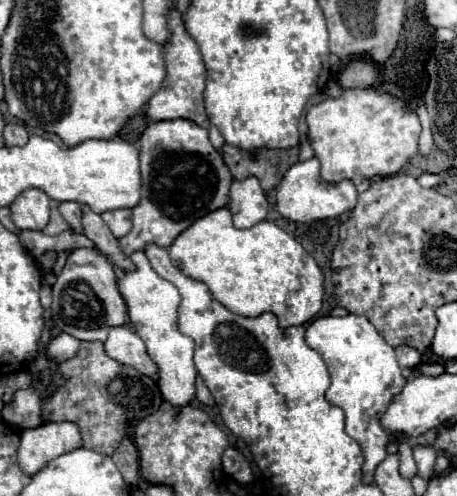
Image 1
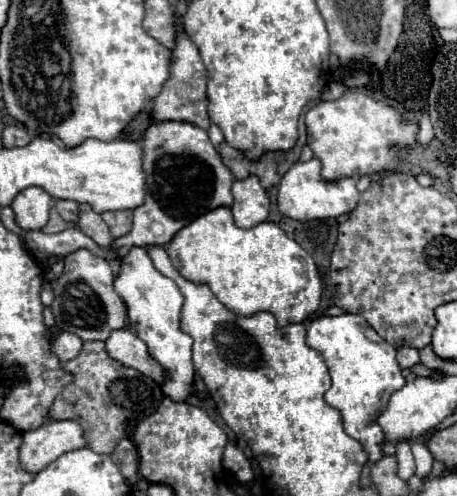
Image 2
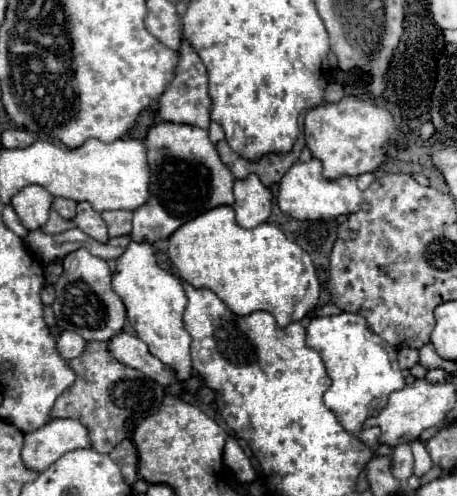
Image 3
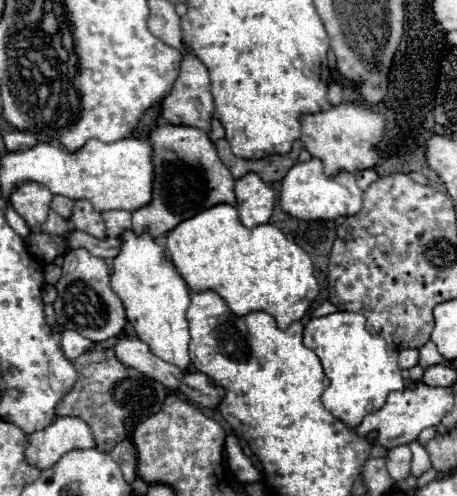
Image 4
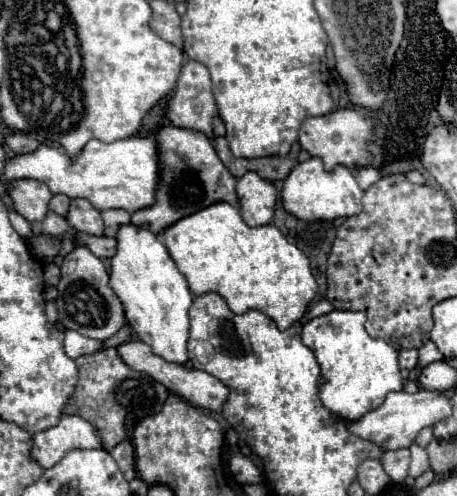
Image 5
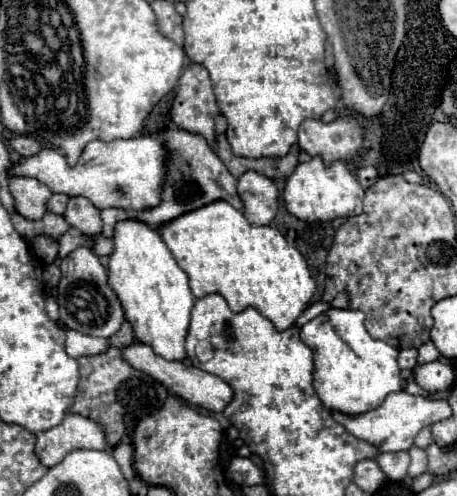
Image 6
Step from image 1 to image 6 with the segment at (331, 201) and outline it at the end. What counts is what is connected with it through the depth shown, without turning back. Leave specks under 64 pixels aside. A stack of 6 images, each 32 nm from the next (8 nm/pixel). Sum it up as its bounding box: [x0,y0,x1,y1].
[284,156,364,222]

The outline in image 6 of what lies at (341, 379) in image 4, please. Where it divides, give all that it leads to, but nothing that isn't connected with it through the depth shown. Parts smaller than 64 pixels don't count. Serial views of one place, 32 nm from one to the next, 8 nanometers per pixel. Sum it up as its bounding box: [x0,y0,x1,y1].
[300,308,402,416]

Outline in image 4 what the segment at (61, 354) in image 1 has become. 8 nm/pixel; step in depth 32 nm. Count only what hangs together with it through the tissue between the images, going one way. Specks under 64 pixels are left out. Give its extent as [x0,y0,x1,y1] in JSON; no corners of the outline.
[62,330,96,360]

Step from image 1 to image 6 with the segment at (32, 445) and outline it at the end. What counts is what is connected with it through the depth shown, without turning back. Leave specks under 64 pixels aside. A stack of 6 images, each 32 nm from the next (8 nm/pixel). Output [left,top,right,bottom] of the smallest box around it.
[36,414,114,468]

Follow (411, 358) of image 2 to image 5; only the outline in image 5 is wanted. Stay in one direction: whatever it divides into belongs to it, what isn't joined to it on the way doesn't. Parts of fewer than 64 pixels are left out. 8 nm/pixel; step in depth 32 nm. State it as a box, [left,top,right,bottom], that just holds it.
[398,350,418,368]

